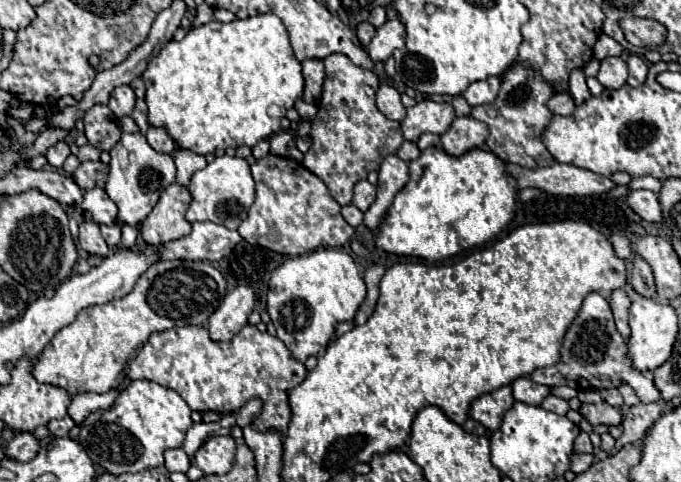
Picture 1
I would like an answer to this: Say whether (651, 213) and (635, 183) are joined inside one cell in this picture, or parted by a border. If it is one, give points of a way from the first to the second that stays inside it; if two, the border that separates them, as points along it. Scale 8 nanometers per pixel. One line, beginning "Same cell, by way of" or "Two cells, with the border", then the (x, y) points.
Two cells, with the border (632, 190), (644, 189), (651, 190), (652, 192), (657, 193)

